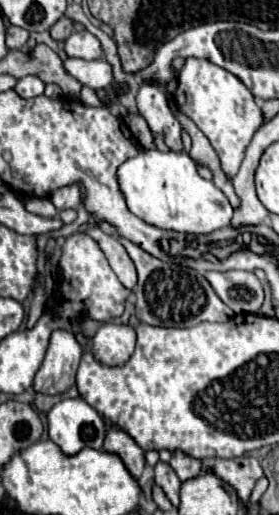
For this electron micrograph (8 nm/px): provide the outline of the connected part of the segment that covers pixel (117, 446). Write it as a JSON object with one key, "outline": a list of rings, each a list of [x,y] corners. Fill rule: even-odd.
{"outline":[[[111,427],[107,437],[105,437],[105,445],[103,449],[107,453],[115,453],[121,457],[121,461],[125,463],[127,471],[139,479],[143,469],[145,469],[145,451],[127,435],[127,433],[121,433],[117,427]]]}

